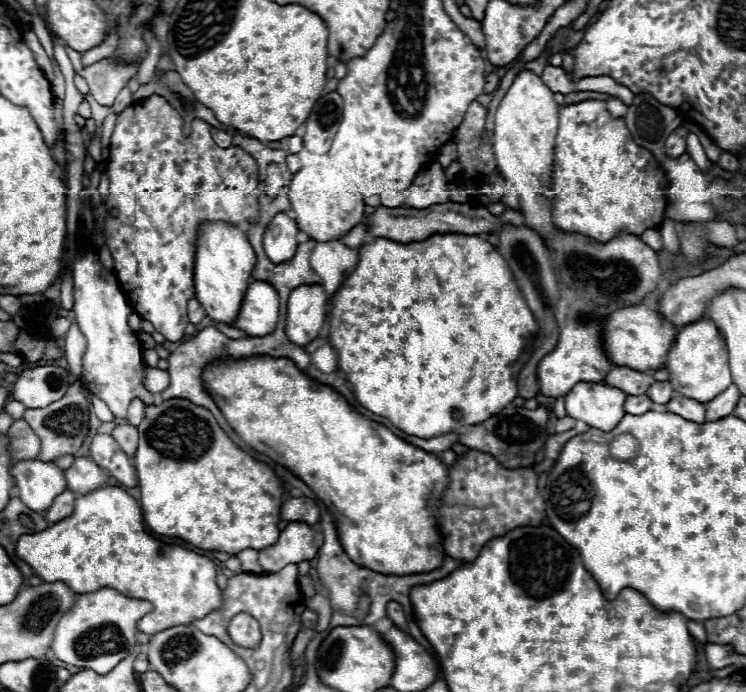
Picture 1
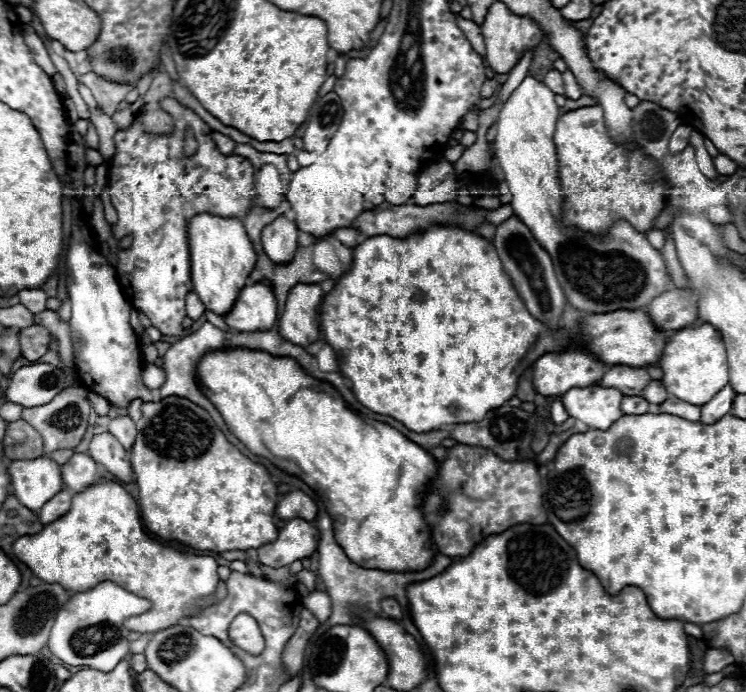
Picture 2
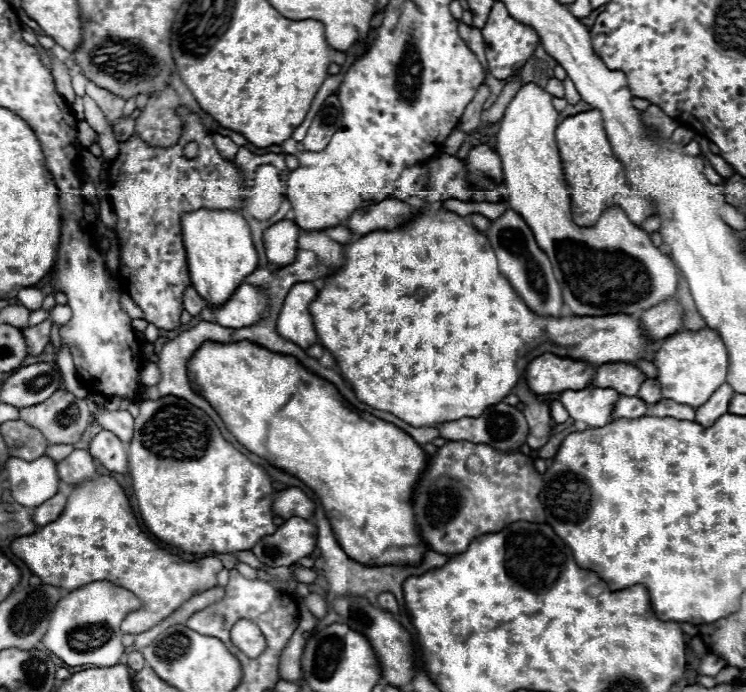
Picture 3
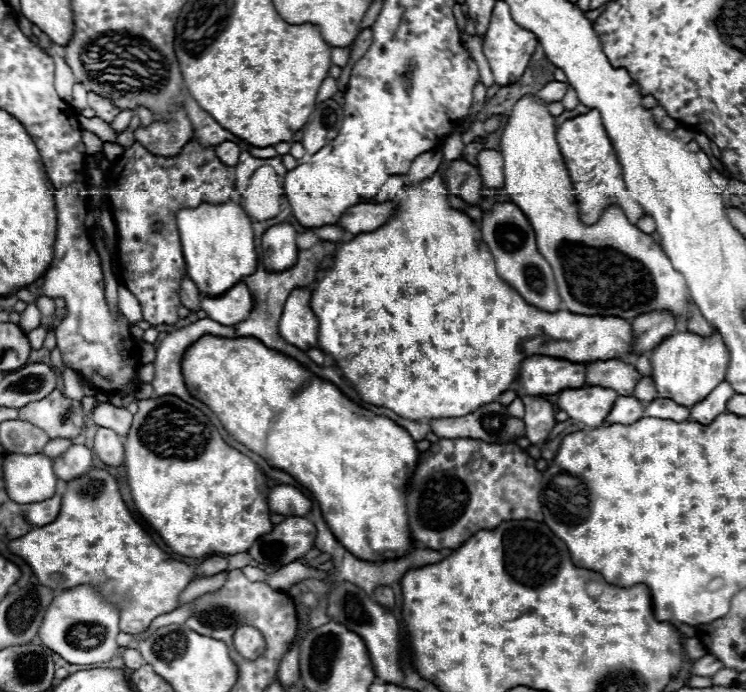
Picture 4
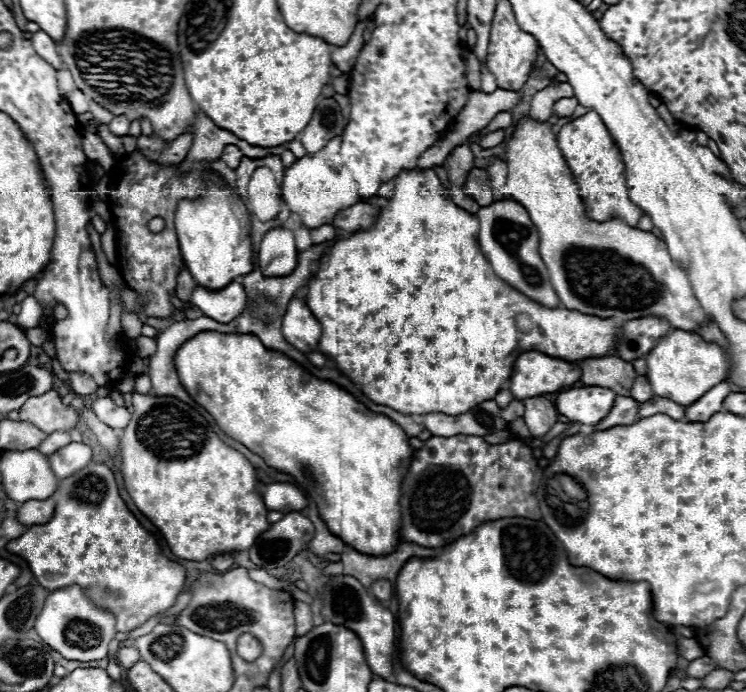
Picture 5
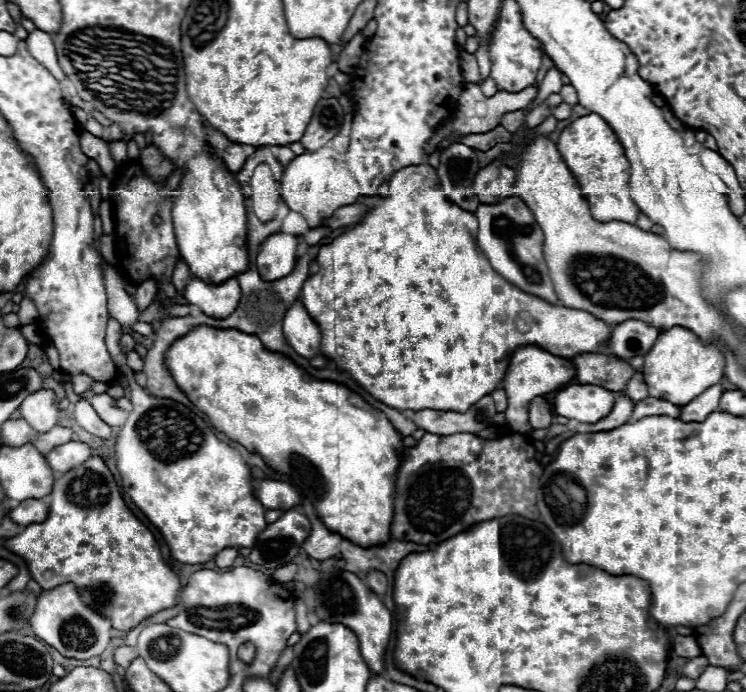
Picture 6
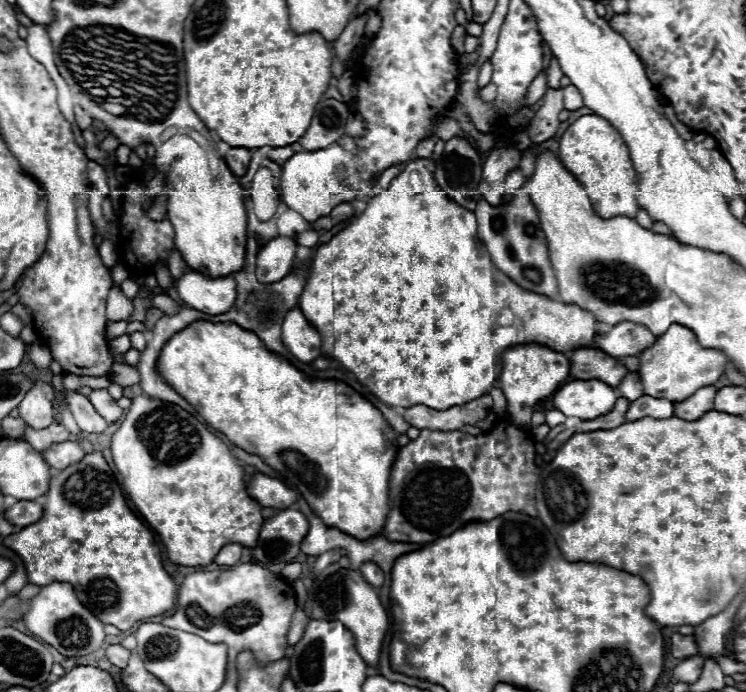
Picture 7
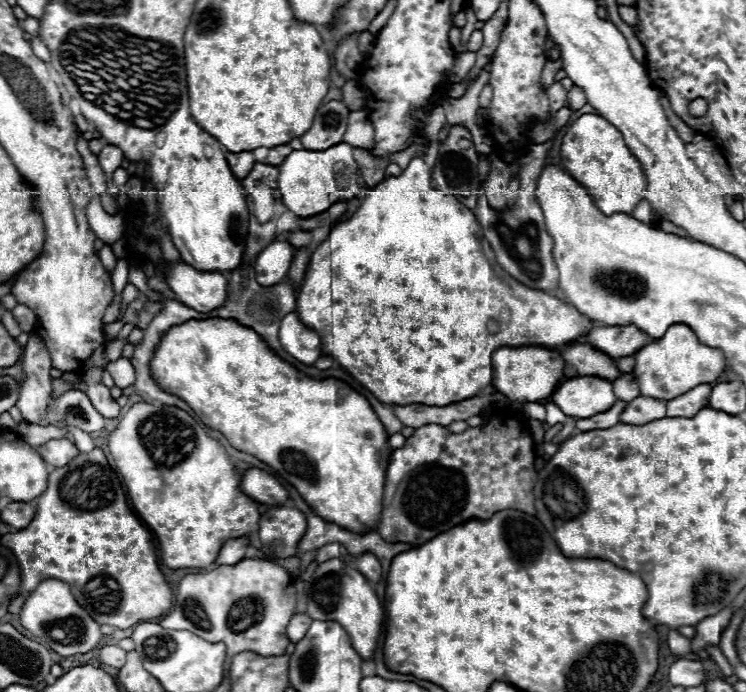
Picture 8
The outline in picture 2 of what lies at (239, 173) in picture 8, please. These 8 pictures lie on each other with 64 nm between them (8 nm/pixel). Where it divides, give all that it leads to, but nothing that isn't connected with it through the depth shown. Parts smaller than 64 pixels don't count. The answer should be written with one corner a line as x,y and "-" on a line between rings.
212,132
212,138
214,138
214,142
216,142
216,146
218,146
218,150
220,150
222,154
232,154
232,152
234,152
236,142
234,142
232,138
228,138
228,136
220,134
220,132

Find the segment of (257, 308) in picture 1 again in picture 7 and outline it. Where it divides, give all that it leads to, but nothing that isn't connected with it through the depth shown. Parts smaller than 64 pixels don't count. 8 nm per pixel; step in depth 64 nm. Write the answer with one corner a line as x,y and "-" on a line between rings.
186,270
174,282
180,300
204,314
222,314
236,300
236,284
232,278
210,278
194,270

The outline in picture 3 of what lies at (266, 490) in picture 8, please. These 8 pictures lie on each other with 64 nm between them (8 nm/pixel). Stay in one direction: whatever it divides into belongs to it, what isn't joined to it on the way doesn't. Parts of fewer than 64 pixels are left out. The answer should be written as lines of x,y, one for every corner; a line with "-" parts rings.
286,488
276,492
274,498
274,514
282,516
282,518
292,518
292,516
300,516
300,518
310,518
314,514
316,504
300,490
300,488

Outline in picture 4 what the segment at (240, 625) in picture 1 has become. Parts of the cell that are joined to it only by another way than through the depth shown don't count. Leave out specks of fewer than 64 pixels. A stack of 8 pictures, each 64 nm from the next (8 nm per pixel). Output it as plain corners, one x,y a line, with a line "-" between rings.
240,626
234,634
234,646
248,660
256,660
258,658
258,630
248,632
248,626

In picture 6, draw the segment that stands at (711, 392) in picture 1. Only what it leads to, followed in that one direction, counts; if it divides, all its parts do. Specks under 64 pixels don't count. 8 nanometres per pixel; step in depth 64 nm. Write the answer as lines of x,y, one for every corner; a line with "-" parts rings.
674,326
670,330
664,330
658,336
656,344
644,354
642,374
652,398
664,398
682,406
694,400
694,396
706,388
718,384
724,376
724,366
724,354
716,346
704,346
694,332

